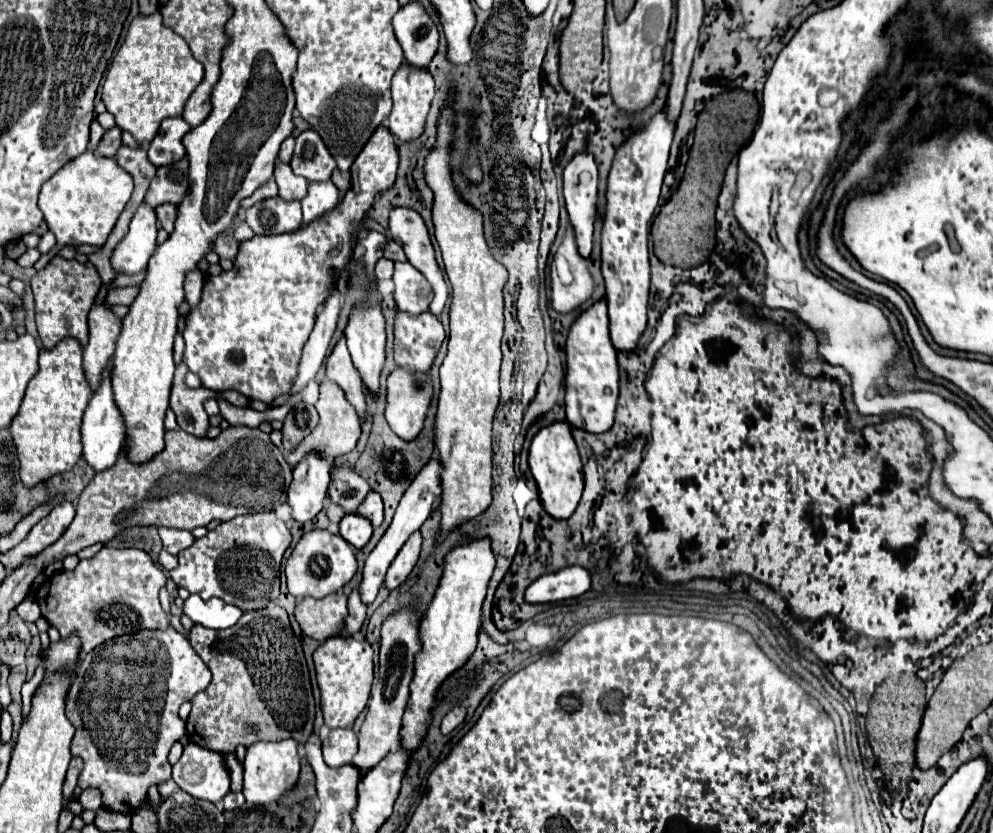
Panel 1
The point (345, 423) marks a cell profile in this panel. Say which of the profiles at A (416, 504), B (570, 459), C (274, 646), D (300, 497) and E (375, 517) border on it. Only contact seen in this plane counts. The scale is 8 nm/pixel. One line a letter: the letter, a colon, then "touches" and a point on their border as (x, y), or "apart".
A: apart
B: apart
C: apart
D: touches (318, 454)
E: apart

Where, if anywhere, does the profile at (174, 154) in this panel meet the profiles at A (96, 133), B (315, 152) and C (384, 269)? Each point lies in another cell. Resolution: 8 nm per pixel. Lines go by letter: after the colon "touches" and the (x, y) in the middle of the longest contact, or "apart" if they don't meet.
A: apart
B: apart
C: apart

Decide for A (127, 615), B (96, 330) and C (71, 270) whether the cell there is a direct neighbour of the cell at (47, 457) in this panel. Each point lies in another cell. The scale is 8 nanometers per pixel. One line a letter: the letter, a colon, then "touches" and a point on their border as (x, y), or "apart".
A: apart
B: touches (85, 370)
C: touches (61, 340)

